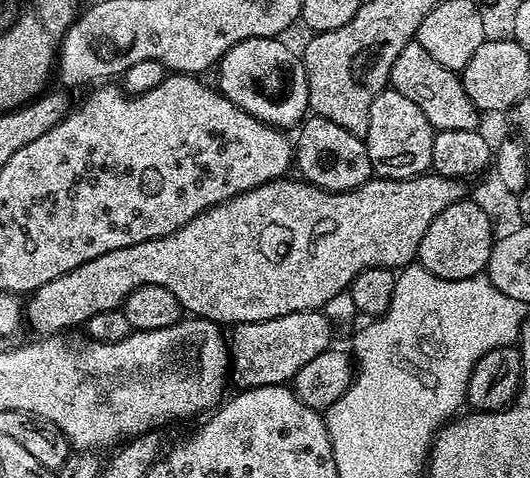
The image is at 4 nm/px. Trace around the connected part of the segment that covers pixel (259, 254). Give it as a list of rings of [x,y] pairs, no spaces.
[[[434,171],[420,173],[419,176],[409,179],[372,176],[371,180],[366,181],[361,187],[340,193],[325,191],[316,185],[308,185],[302,179],[291,180],[280,179],[265,183],[261,187],[253,187],[249,191],[237,194],[236,197],[222,201],[220,205],[209,207],[201,215],[189,219],[189,223],[185,223],[185,227],[181,227],[169,235],[149,239],[145,243],[133,243],[133,247],[117,247],[117,251],[105,251],[105,255],[97,255],[97,259],[89,259],[89,263],[81,263],[81,267],[73,267],[73,271],[45,283],[40,289],[30,294],[25,305],[26,324],[30,328],[32,325],[37,331],[36,334],[39,335],[59,335],[64,331],[74,330],[71,329],[74,325],[83,325],[90,317],[99,317],[102,313],[117,308],[118,305],[120,308],[126,302],[127,296],[133,291],[137,291],[137,287],[142,285],[156,285],[157,287],[165,287],[165,291],[173,291],[173,295],[179,300],[180,306],[188,314],[203,317],[206,321],[217,321],[223,327],[257,323],[265,319],[277,319],[281,315],[293,315],[297,311],[309,311],[310,309],[319,311],[334,296],[350,290],[353,279],[357,279],[357,275],[361,275],[361,271],[366,269],[393,269],[398,271],[404,265],[412,264],[418,258],[421,239],[425,239],[425,231],[429,231],[429,223],[433,223],[433,219],[437,219],[437,215],[441,215],[441,211],[445,211],[445,207],[462,201],[468,196],[468,182],[466,180],[457,177],[443,177],[440,173]]]

